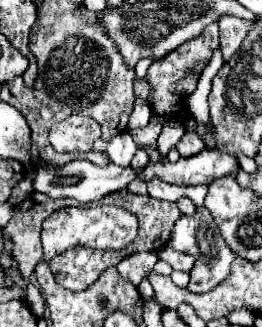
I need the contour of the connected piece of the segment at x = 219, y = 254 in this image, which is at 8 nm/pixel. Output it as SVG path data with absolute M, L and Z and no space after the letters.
M198 207L198 213L194 217L180 217L172 229L172 235L170 235L170 241L168 241L168 247L180 251L180 253L190 253L196 257L196 263L190 271L192 279L190 279L190 285L188 289L192 293L206 293L212 291L216 285L220 285L220 281L228 279L228 273L230 273L230 267L232 267L232 261L234 261L234 253L230 251L230 247L224 243L212 215L204 209L204 207Z

